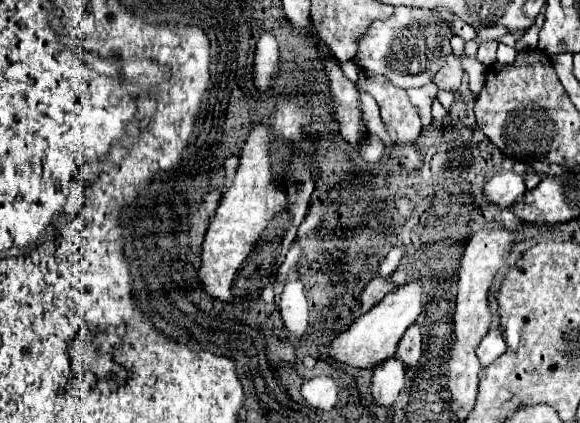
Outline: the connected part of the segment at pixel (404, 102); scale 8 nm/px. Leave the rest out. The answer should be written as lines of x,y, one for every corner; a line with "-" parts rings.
359,70
359,86
377,100
381,120
395,132
397,142
415,142
421,130
421,120
411,106
406,90
393,86
385,76
367,70

